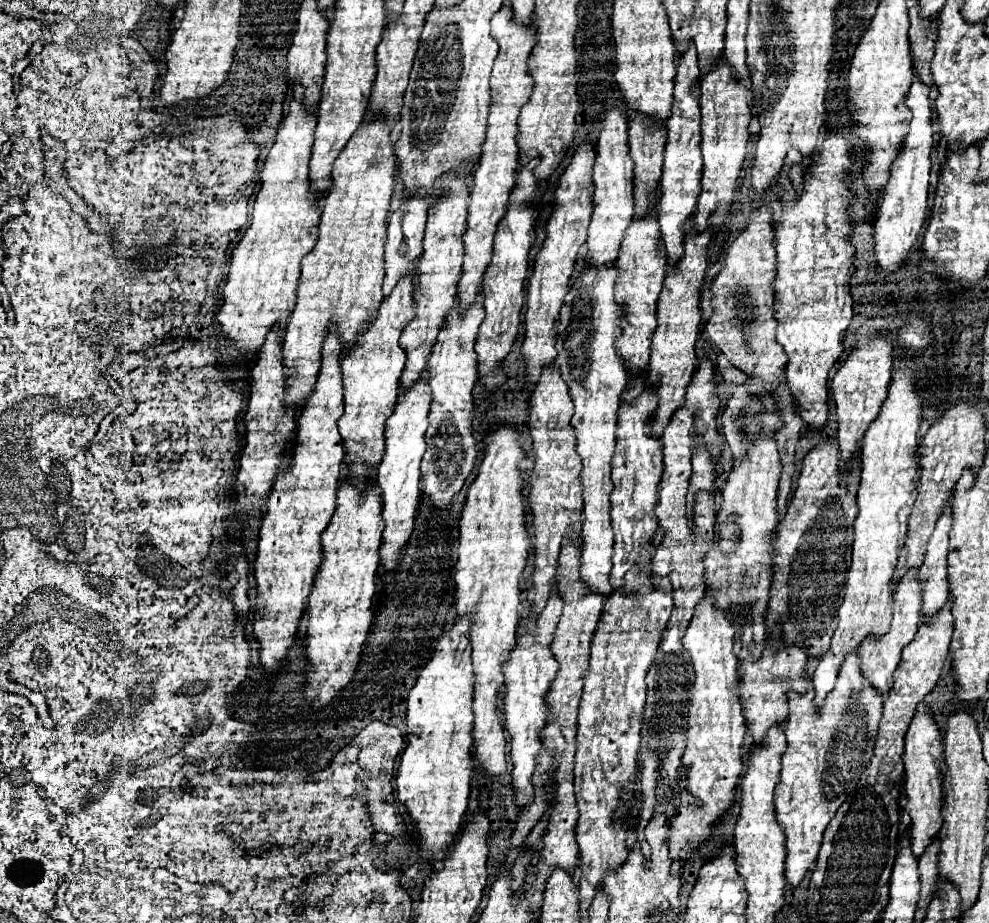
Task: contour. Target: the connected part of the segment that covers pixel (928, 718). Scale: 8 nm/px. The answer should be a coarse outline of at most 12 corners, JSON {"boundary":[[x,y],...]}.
{"boundary":[[925,703],[905,735],[905,811],[919,859],[943,823],[943,741]]}

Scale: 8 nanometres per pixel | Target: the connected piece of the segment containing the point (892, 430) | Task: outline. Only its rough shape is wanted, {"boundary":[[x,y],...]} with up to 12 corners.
{"boundary":[[913,361],[861,449],[853,563],[815,707],[845,657],[889,631],[891,579],[915,503]]}

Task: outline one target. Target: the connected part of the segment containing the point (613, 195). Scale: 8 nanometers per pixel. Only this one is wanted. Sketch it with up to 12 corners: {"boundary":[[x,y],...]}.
{"boundary":[[611,109],[593,167],[585,263],[613,267],[633,221],[627,119]]}

